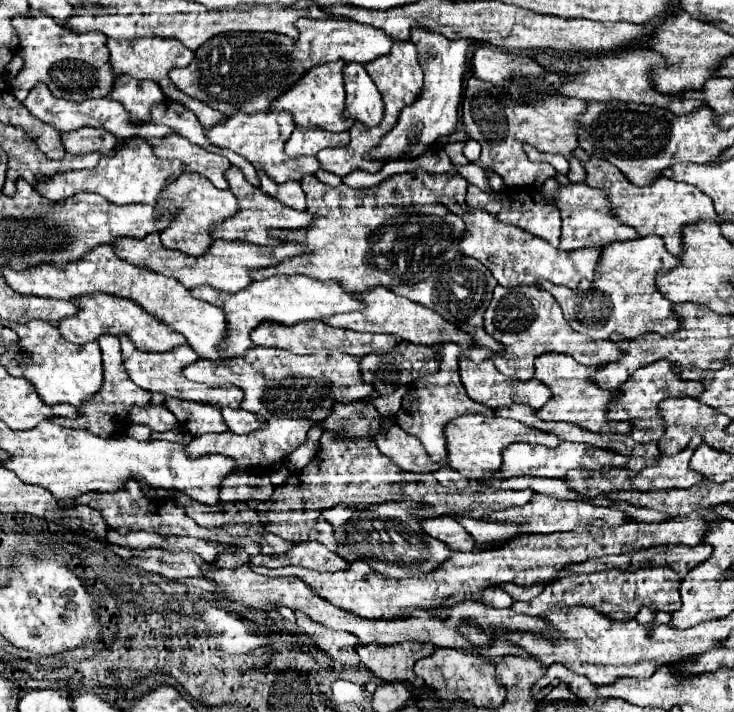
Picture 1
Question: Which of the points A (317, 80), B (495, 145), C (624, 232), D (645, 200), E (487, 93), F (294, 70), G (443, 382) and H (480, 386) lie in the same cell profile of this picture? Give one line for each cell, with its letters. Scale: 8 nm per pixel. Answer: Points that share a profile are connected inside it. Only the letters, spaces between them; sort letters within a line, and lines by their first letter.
A
B E
C
D
F
G
H

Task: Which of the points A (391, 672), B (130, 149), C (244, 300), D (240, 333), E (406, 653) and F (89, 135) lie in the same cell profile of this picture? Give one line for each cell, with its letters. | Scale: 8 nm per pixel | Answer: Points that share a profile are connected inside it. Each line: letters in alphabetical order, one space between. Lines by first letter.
A E
B
C D
F

